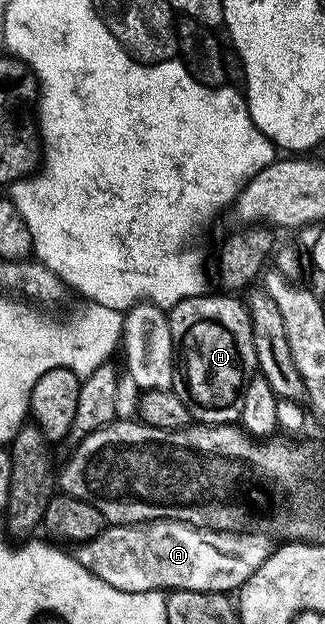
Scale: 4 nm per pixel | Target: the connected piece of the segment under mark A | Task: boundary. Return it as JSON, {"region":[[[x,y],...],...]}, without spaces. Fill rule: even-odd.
{"region":[[[173,520],[106,526],[93,540],[80,545],[75,555],[88,572],[103,578],[107,586],[128,592],[191,590],[233,594],[265,561],[262,556],[251,556],[251,534],[213,532]]]}

